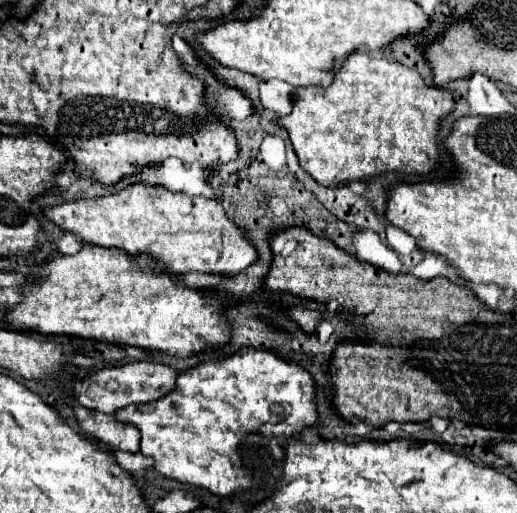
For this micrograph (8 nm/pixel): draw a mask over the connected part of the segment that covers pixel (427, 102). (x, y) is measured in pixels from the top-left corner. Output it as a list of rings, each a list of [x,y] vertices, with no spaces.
[[[353,51],[329,87],[297,87],[293,109],[277,125],[289,133],[299,165],[321,185],[363,181],[375,173],[429,173],[437,165],[437,123],[453,111],[447,89],[425,85],[415,69]]]

